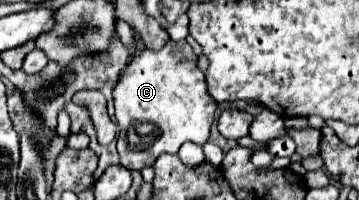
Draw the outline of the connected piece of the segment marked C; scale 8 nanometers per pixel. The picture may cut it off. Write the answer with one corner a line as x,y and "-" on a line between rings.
169,40
159,52
145,50
139,56
135,56
131,64
123,70
113,90
113,98
115,98
115,116
119,124
117,152
121,156
121,164
129,170
131,168
143,170
147,166
153,166
161,154
177,154
179,146
187,140
203,146
209,138
209,128
213,124
213,116
217,110
217,102
207,94
205,74
197,66
197,54
185,40
183,42

